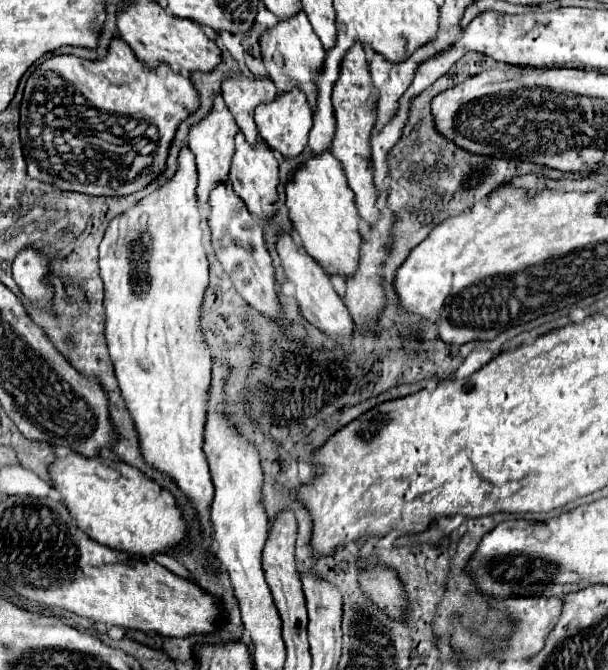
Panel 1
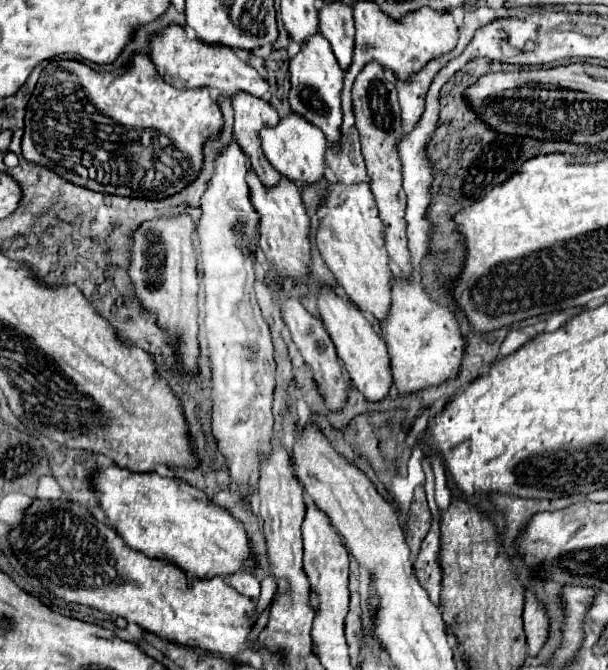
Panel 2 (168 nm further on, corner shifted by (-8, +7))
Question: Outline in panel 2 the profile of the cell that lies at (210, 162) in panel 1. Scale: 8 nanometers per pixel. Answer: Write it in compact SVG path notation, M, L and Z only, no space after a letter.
M236 140L222 148L214 162L214 174L208 182L206 192L200 198L200 220L198 220L198 236L200 236L200 270L202 270L202 288L204 288L204 318L200 336L206 340L208 358L212 364L212 434L216 440L218 450L226 458L230 482L236 486L236 496L250 504L252 496L256 494L254 482L260 476L260 464L272 452L270 438L272 438L272 392L274 392L274 348L270 340L268 324L262 316L262 310L256 300L254 292L254 262L252 258L244 256L242 250L236 246L236 238L232 234L232 226L240 224L244 234L248 236L250 244L256 246L256 226L258 214L250 204L250 190L244 180L246 176L246 156Z

